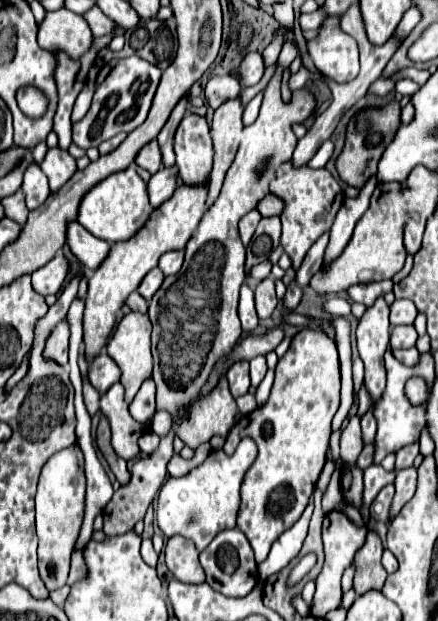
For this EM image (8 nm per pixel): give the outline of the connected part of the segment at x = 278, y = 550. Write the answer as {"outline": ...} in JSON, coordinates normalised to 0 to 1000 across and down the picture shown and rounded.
{"outline":[[[705,810],[701,820],[692,823],[687,836],[683,836],[664,852],[655,852],[655,855],[623,874],[614,897],[591,910],[591,929],[596,929],[596,936],[605,936],[614,926],[642,919],[646,913],[655,913],[660,903],[683,894],[687,878],[692,878],[696,862],[701,862],[701,849],[705,849],[710,826],[715,826],[715,810]]]}

